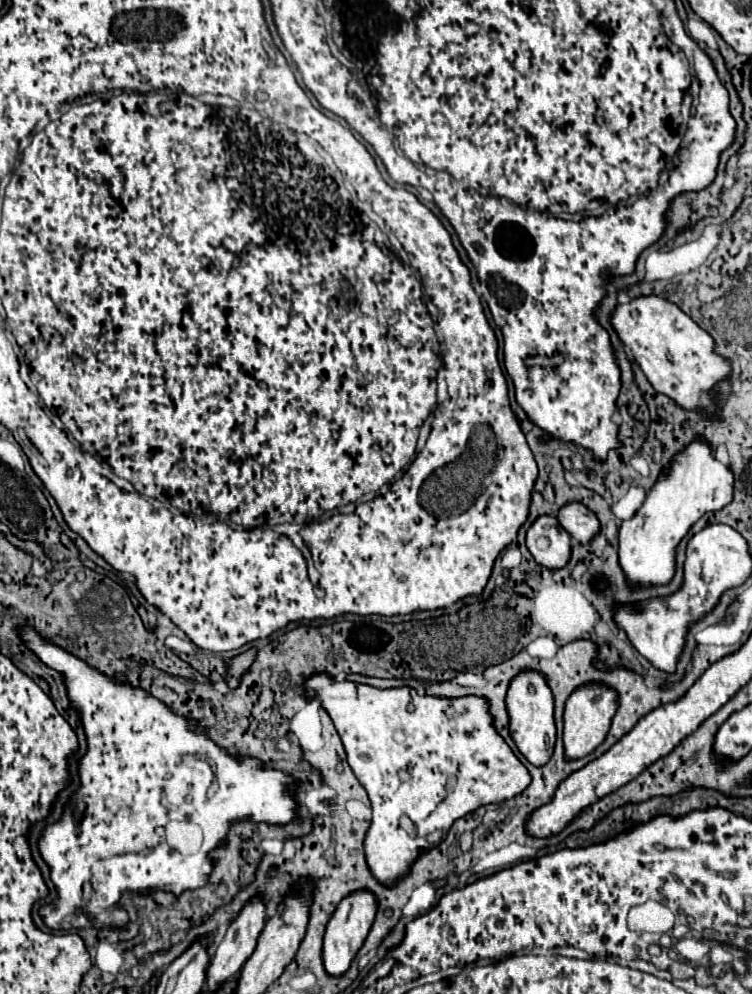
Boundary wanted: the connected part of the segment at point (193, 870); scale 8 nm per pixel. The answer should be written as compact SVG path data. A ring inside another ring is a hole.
M23 625L19 627L19 635L23 635L27 649L31 649L47 667L63 675L69 703L79 713L87 737L87 753L79 761L81 785L69 797L69 807L65 807L61 819L53 825L47 825L37 843L43 861L51 869L51 881L57 889L57 899L39 909L39 915L49 929L125 929L129 923L129 913L123 905L119 905L125 893L151 895L155 891L171 891L179 897L185 891L205 887L213 867L209 853L227 843L227 833L237 821L267 825L287 825L291 821L301 821L297 803L299 779L293 775L277 769L265 769L257 757L231 755L227 749L221 749L195 719L177 715L161 699L153 697L141 687L119 683L115 677L95 671L95 667L83 663L83 659L77 655L55 647L55 643L47 643L47 639L43 639L35 627ZM161 817L185 817L201 825L205 835L201 851L195 855L175 853L167 845L165 837L157 833L159 823L167 823L167 819L161 821Z

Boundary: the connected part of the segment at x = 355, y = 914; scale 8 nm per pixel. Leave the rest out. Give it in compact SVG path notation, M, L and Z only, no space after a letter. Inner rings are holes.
M355 891L339 903L337 911L333 913L333 917L327 925L325 943L323 943L323 965L325 965L327 975L343 977L347 973L347 969L351 967L351 961L355 959L357 951L361 949L361 945L371 929L375 911L377 911L377 901L375 901L375 895L369 891Z

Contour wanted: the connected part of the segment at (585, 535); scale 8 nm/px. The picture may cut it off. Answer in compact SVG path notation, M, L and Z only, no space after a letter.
M569 503L559 511L559 523L563 525L563 529L579 543L589 543L591 539L595 539L595 535L599 535L599 519L595 517L593 511L589 511L587 507L583 507L581 503Z

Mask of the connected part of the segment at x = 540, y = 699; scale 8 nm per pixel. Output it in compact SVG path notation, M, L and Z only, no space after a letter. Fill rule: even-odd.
M527 671L513 679L507 691L507 713L509 713L509 731L521 755L535 767L543 767L555 745L555 721L553 721L553 693L547 687L547 681L541 673Z

